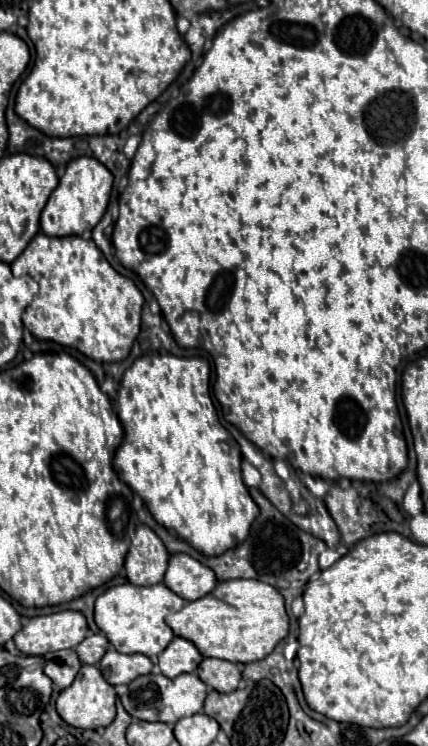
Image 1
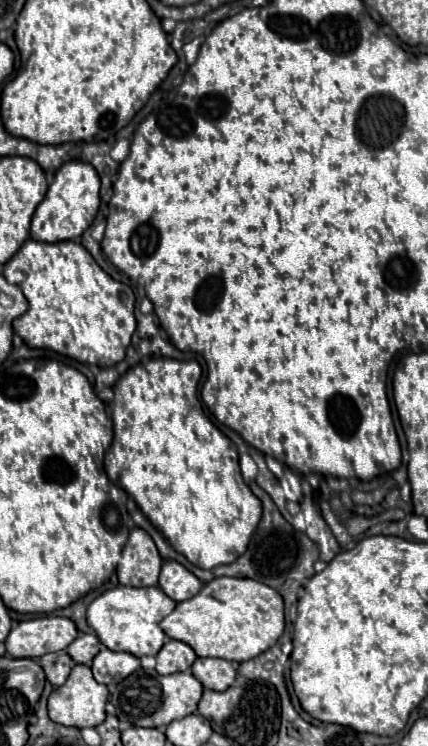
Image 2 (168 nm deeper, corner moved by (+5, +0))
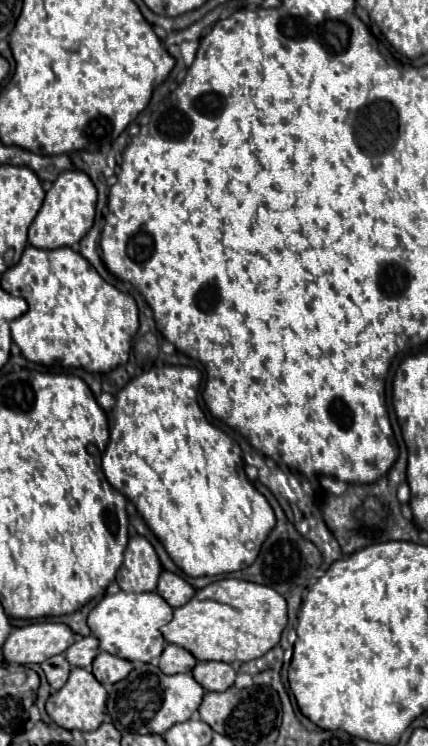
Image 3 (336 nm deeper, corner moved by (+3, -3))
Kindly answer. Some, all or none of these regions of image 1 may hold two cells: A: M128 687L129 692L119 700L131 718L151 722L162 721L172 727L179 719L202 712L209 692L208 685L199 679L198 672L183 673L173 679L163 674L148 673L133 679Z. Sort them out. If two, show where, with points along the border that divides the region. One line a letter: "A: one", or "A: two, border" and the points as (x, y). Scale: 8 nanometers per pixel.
A: one

